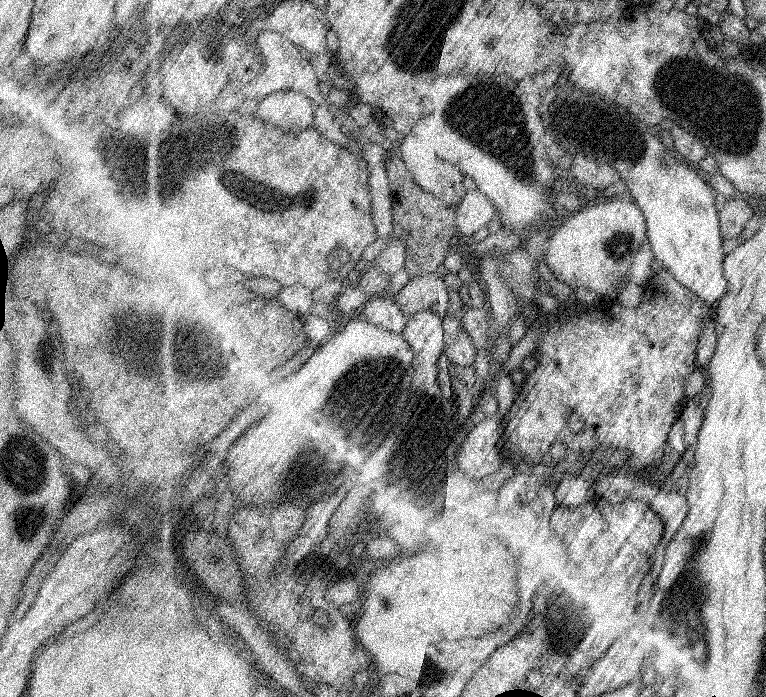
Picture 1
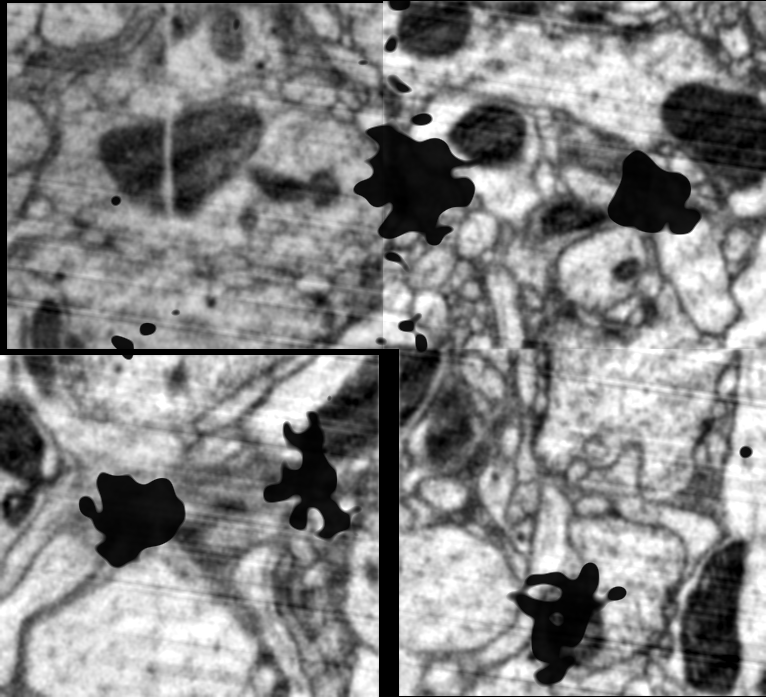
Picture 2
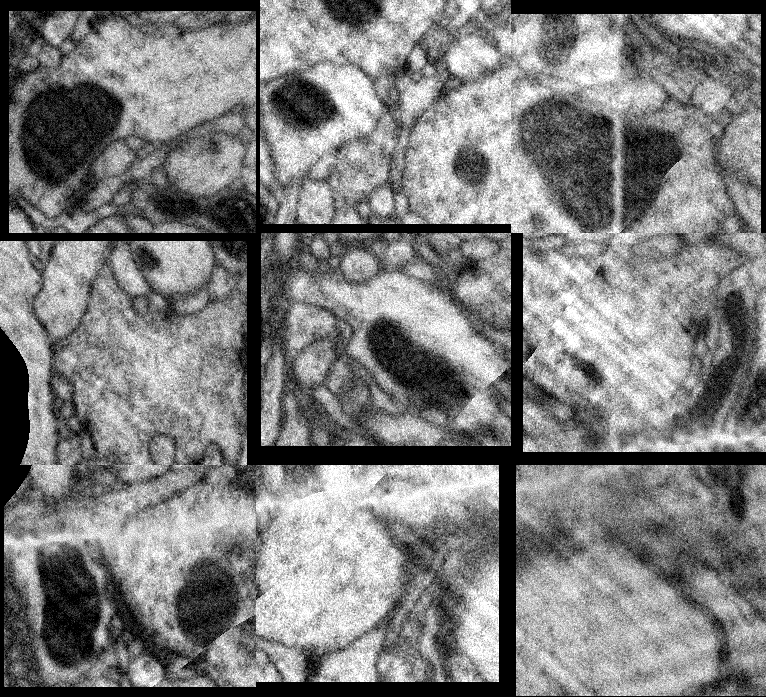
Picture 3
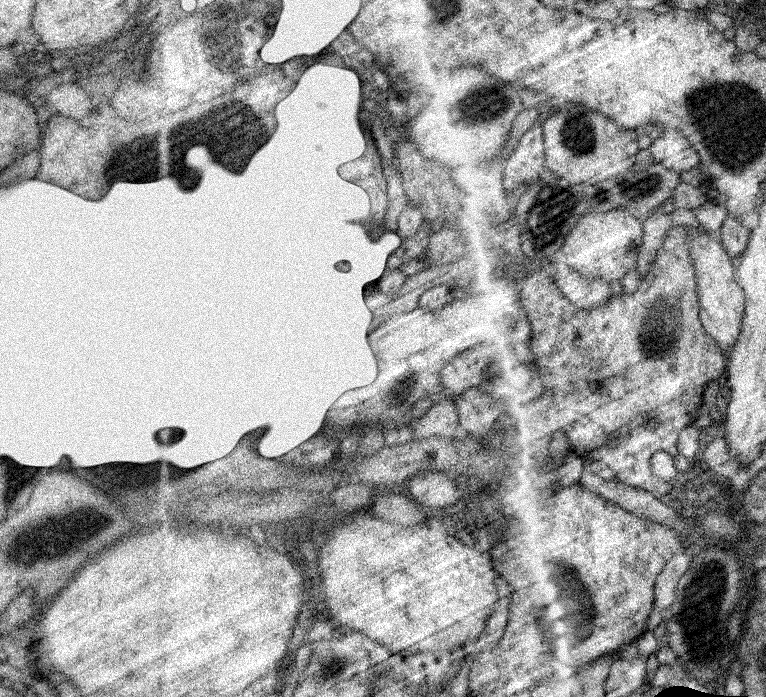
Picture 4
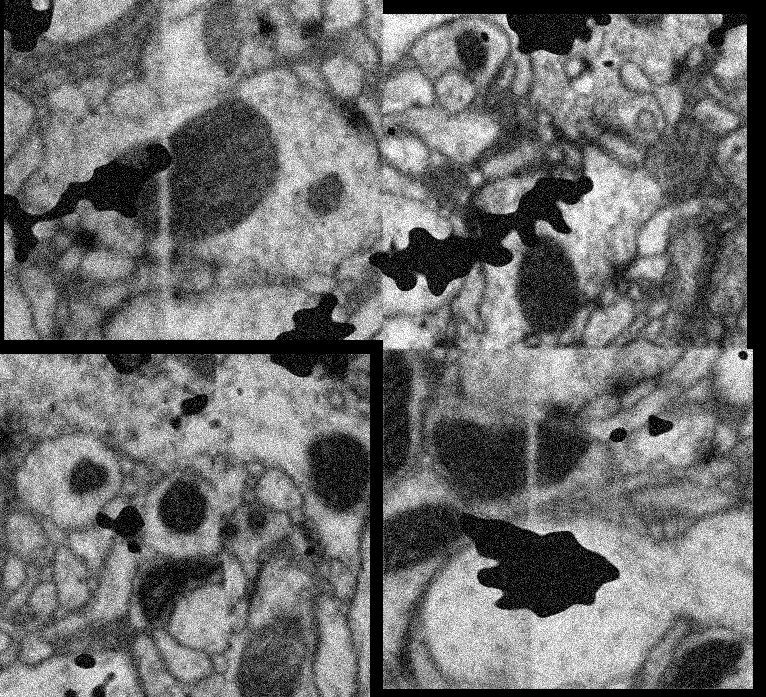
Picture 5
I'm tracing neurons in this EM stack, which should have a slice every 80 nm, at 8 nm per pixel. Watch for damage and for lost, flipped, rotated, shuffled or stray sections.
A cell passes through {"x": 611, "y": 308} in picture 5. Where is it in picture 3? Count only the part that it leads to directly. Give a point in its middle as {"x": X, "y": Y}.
{"x": 145, "y": 672}

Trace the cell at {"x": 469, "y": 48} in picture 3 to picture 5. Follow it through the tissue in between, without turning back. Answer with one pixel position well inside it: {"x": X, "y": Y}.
{"x": 346, "y": 77}

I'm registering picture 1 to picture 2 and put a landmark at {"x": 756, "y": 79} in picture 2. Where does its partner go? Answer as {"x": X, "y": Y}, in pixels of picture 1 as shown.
{"x": 751, "y": 53}

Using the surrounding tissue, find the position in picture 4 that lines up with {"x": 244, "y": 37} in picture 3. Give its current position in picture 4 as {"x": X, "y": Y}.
{"x": 547, "y": 30}

